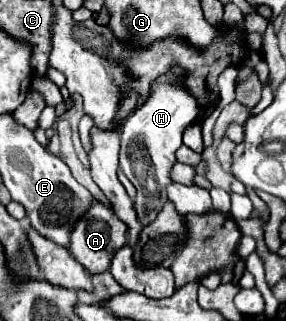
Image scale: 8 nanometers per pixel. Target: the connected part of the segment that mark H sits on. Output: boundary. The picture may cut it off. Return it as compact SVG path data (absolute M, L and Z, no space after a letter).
M171 69L167 75L153 83L151 95L143 107L139 107L121 129L121 153L119 167L127 179L135 185L135 213L141 225L155 221L163 205L167 203L167 185L171 185L171 169L177 163L175 151L183 145L183 131L199 115L195 97L181 85L181 69Z

